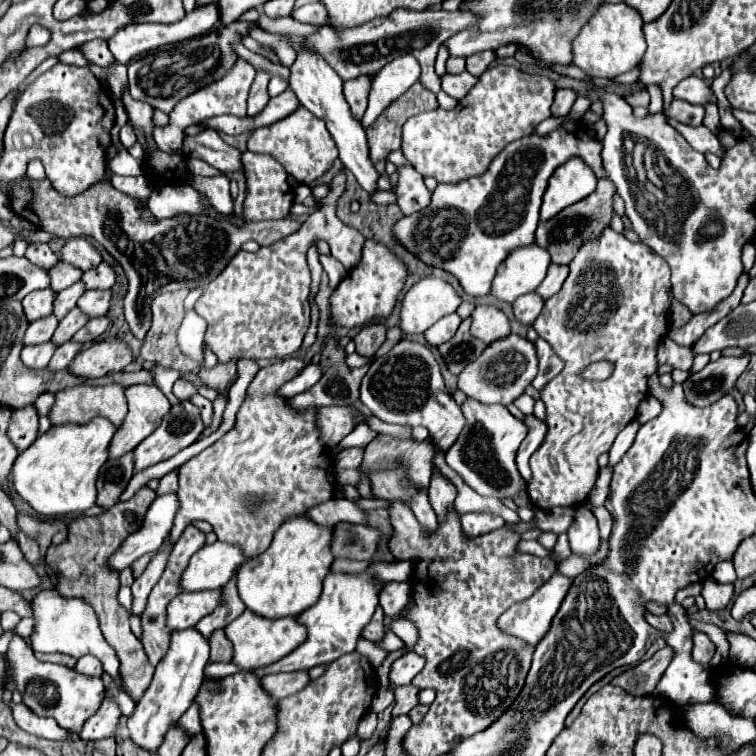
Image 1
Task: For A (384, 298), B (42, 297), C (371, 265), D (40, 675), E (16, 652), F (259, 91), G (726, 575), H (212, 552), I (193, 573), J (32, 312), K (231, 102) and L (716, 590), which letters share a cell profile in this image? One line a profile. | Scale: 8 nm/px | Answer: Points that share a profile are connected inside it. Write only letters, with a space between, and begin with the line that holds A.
A C
B J
D E
F
G
H I
K
L

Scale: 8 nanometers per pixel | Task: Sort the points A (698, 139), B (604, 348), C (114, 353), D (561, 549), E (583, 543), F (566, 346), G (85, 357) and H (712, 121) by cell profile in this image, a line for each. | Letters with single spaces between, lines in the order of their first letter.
A
B F
C G
D
E
H

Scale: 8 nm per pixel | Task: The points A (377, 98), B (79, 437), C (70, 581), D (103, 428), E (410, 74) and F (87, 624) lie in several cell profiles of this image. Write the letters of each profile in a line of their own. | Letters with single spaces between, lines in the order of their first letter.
A E
B D
C
F

